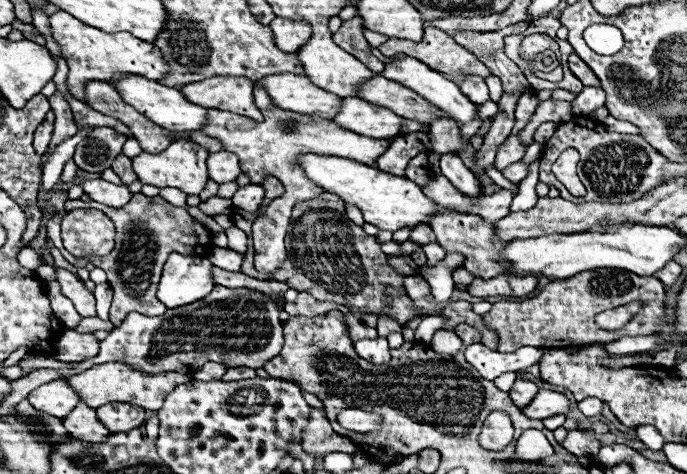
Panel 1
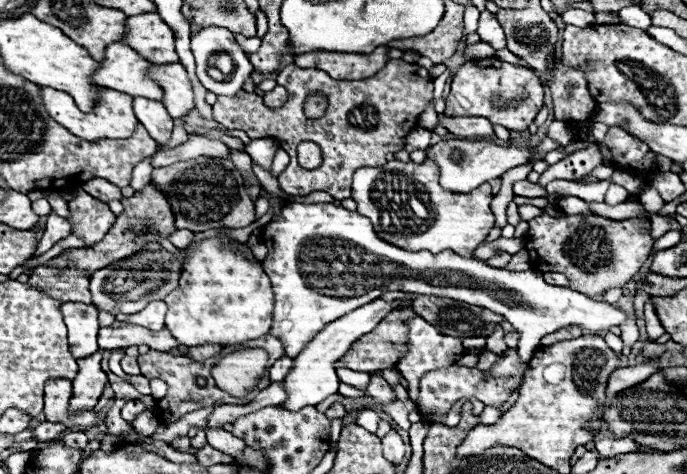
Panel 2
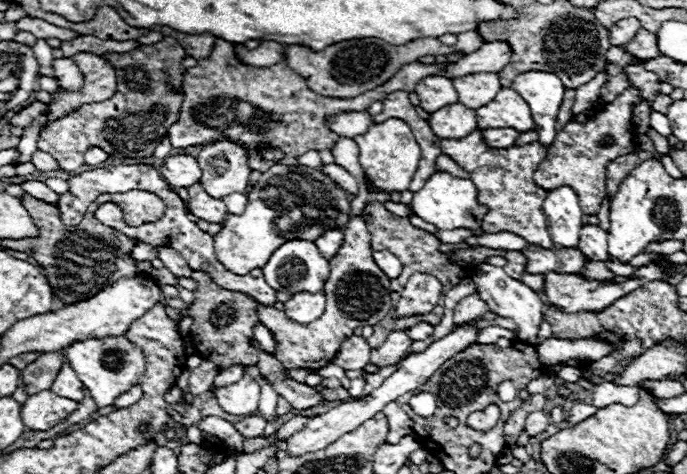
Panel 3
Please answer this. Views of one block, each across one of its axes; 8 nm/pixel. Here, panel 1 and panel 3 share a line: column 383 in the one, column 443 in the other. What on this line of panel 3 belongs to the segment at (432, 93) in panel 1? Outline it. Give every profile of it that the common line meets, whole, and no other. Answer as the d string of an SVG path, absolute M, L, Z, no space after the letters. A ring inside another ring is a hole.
M504 40L484 42L476 52L466 54L454 66L450 66L446 72L440 72L440 74L448 78L458 78L458 76L472 74L472 72L496 72L498 74L506 64L510 64L510 56L512 56L512 48L508 42Z

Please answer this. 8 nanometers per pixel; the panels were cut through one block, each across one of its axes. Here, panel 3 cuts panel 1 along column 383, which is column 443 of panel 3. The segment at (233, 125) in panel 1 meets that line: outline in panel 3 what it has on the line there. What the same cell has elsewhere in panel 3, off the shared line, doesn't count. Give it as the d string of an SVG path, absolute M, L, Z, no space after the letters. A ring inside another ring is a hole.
M478 130L470 132L460 140L442 140L442 154L450 156L462 170L472 174L482 206L488 208L488 214L482 220L482 228L486 232L514 232L526 238L530 244L538 244L540 248L552 248L552 238L548 234L546 216L542 210L542 202L548 196L544 188L534 182L534 172L538 164L544 160L546 150L538 144L526 146L510 146L510 148L490 148Z

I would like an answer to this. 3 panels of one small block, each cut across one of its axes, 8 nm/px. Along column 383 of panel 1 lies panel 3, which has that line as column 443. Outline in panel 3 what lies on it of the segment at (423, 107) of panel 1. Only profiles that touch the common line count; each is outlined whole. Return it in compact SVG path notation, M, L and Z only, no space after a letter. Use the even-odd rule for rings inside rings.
M426 76L416 84L414 90L420 98L420 106L426 112L434 112L440 110L448 104L458 102L458 94L452 86L452 80L444 78L444 76Z

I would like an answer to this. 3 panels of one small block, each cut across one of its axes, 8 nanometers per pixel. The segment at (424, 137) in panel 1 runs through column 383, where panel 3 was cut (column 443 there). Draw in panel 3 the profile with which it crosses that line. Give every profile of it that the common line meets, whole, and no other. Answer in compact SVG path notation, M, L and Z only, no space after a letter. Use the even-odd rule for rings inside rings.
M438 156L436 160L436 170L442 170L442 172L448 172L458 178L469 179L470 174L465 170L460 170L460 166L456 166L456 162L452 162L448 156Z

